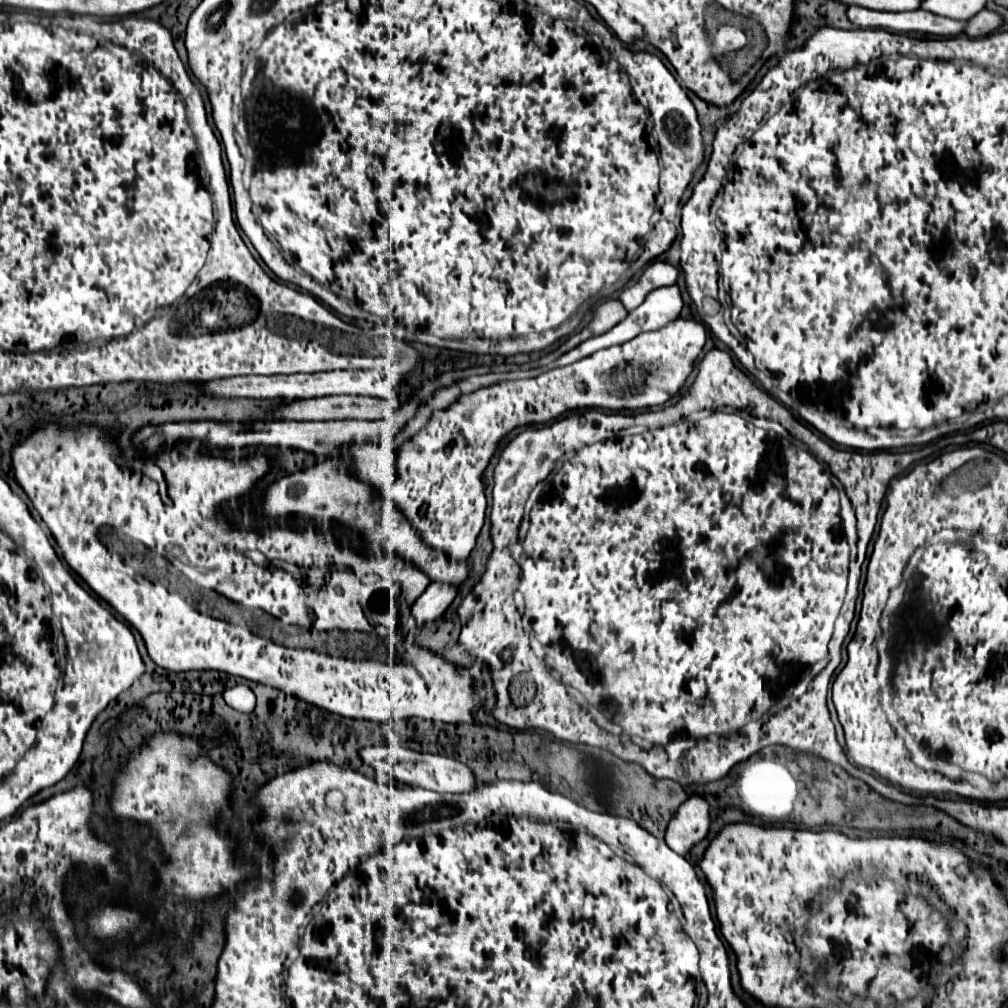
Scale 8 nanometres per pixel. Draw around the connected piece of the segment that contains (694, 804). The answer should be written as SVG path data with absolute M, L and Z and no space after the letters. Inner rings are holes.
M691 795L669 821L665 831L665 843L685 855L695 843L699 843L709 831L709 803L701 795Z

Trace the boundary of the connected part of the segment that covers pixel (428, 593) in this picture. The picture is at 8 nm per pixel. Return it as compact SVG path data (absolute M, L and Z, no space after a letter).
M435 581L425 589L425 593L415 601L411 607L413 617L427 617L427 621L433 621L443 615L443 611L451 605L451 601L457 595L457 585Z

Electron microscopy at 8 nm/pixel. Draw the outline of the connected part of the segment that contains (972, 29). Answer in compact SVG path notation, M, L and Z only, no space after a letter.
M985 9L985 11L977 13L973 19L969 19L965 35L969 35L969 37L985 37L985 35L991 35L993 31L1001 29L1003 23L1005 21L997 11Z

